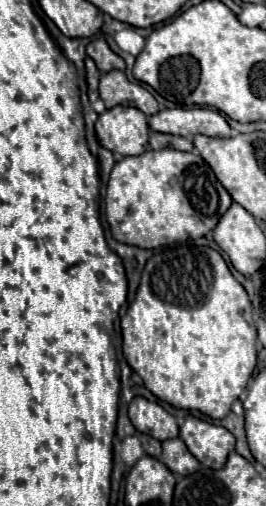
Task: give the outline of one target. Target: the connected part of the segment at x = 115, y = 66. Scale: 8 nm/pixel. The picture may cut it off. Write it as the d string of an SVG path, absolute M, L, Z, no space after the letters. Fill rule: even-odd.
M95 38L89 42L87 46L87 54L93 58L93 62L97 64L97 68L107 74L111 70L125 70L125 62L123 58L119 58L117 54L111 52L111 48L107 46L107 42L103 38Z

